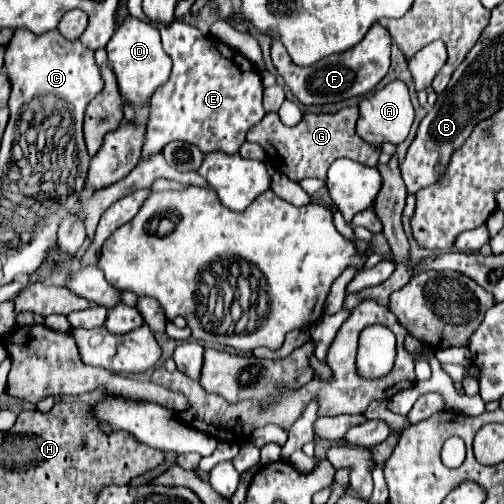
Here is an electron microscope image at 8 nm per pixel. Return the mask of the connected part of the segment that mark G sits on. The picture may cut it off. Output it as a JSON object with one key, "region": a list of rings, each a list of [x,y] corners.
{"region":[[[356,106],[342,108],[336,114],[304,114],[300,124],[296,126],[284,126],[278,114],[266,114],[262,122],[258,122],[248,130],[248,142],[260,144],[272,166],[290,180],[304,180],[304,178],[324,180],[328,166],[338,158],[352,158],[366,166],[378,164],[382,146],[364,142],[356,134],[356,120],[358,120]]]}

